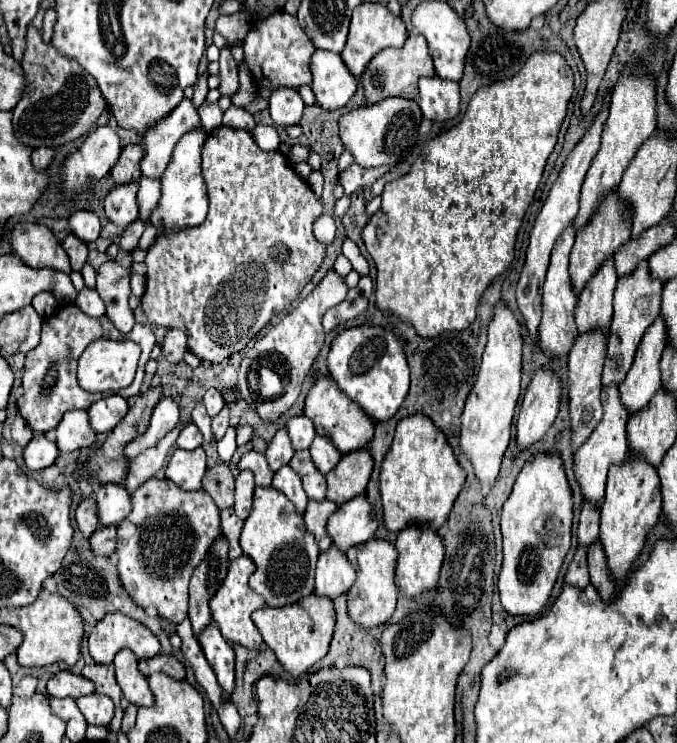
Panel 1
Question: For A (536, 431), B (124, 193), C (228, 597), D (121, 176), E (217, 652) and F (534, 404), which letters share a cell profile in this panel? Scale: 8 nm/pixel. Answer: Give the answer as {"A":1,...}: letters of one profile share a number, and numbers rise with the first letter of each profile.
{"A":1,"B":2,"C":3,"D":4,"E":5,"F":1}

